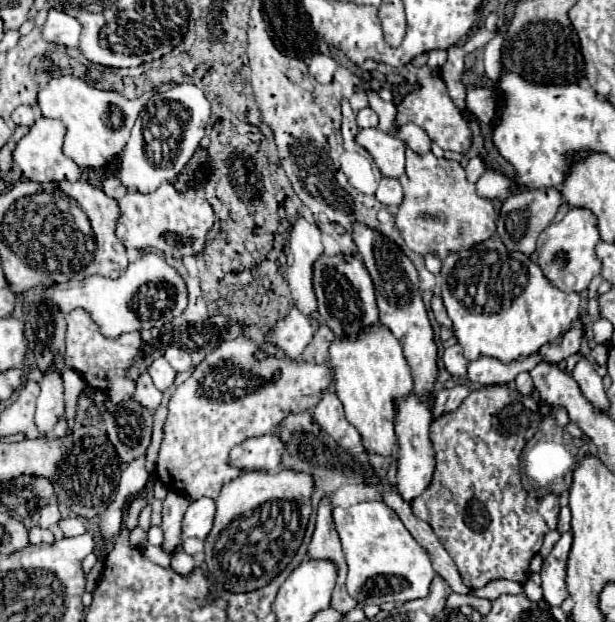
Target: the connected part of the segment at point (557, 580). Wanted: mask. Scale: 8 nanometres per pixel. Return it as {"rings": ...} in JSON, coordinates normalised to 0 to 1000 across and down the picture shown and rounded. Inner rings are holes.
{"rings":[[[928,855],[912,859],[909,871],[899,878],[893,894],[883,900],[880,913],[880,945],[883,945],[883,961],[896,974],[909,974],[922,958],[922,939],[919,939],[919,913],[922,913],[922,897],[928,887]]]}

